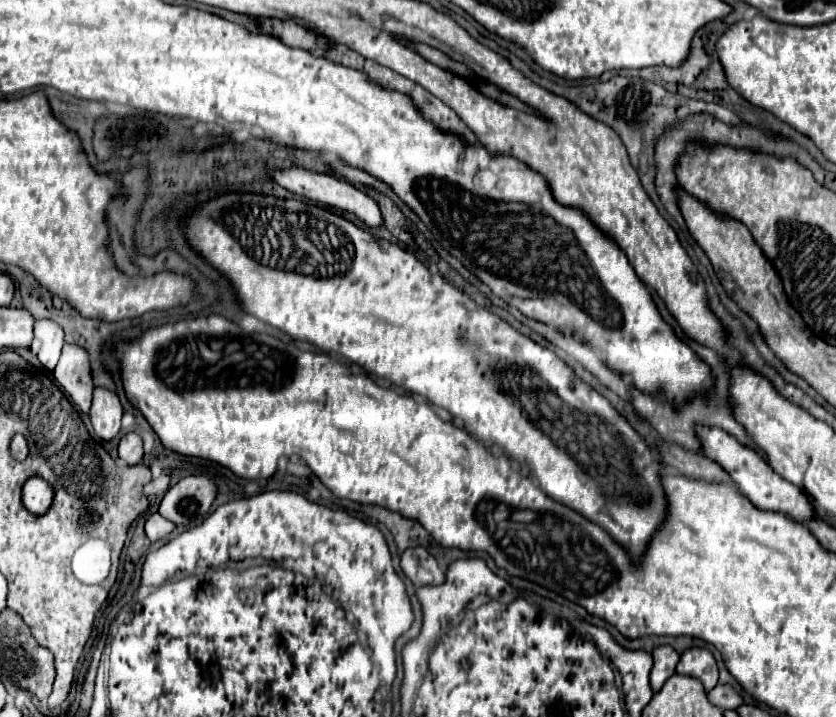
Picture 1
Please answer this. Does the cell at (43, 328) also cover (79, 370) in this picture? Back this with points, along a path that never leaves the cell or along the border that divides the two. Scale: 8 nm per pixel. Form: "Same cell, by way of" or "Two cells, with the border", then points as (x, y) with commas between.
Two cells, with the border (52, 371), (58, 364), (64, 343)

